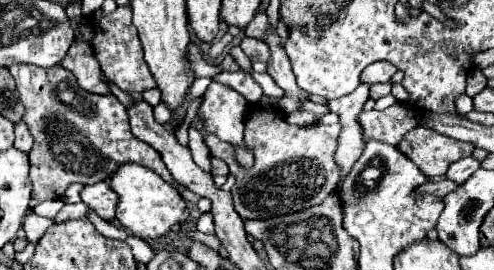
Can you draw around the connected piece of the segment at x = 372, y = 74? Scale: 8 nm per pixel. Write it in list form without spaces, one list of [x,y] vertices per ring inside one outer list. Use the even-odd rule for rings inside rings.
[[[374,62],[364,68],[362,82],[376,84],[376,82],[390,82],[390,78],[396,74],[396,66],[390,66],[390,62]]]

